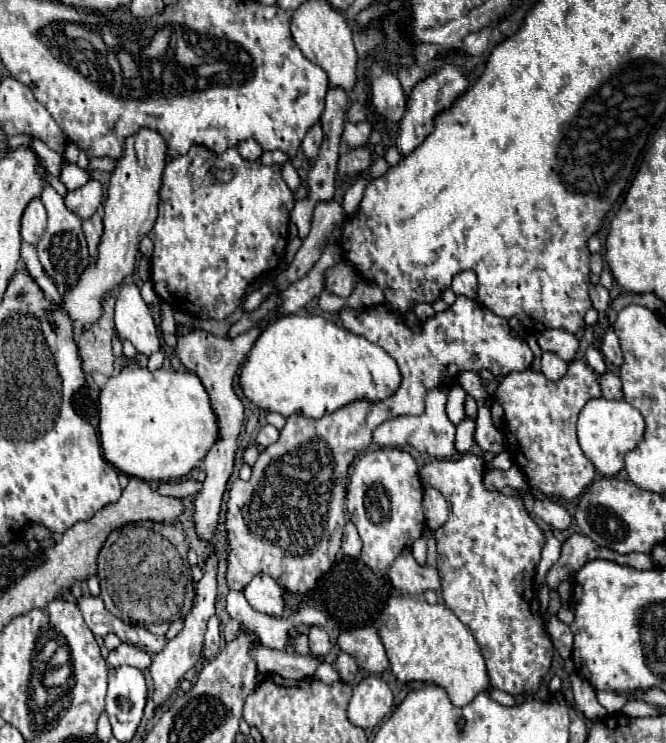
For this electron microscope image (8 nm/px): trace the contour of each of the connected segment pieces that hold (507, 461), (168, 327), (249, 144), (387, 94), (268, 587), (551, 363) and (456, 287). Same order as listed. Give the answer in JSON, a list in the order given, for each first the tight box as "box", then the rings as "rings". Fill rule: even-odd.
[{"box":[486,451,512,471],"rings":[[[502,451],[502,453],[498,453],[498,455],[494,455],[494,459],[488,463],[486,461],[486,467],[490,469],[502,469],[502,471],[506,471],[506,469],[510,469],[512,467],[512,457],[510,457],[510,453],[508,451]]]},{"box":[160,303,176,333],"rings":[[[166,303],[162,305],[162,323],[160,323],[160,329],[164,333],[176,333],[176,321],[172,317],[172,309]]]},{"box":[238,139,262,159],"rings":[[[248,139],[248,141],[240,141],[240,143],[238,143],[238,153],[240,153],[244,159],[260,159],[262,147],[260,147],[256,141]]]},{"box":[372,73,406,123],"rings":[[[382,73],[372,81],[372,103],[376,111],[392,123],[398,123],[406,111],[406,95],[392,73]]]},{"box":[242,573,284,617],"rings":[[[262,573],[254,575],[242,593],[246,601],[260,613],[280,617],[284,611],[282,587],[270,575],[262,575]]]},{"box":[542,353,568,381],"rings":[[[542,353],[542,373],[550,381],[558,381],[568,369],[568,363],[562,361],[556,353]]]},{"box":[450,271,478,299],"rings":[[[460,271],[458,275],[454,275],[450,289],[452,289],[456,295],[466,295],[466,297],[470,297],[470,299],[476,299],[476,289],[478,289],[476,273],[474,273],[474,271]]]}]

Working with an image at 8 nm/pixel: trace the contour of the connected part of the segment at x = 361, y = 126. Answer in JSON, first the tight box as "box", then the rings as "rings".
{"box":[342,121,372,147],"rings":[[[346,121],[344,133],[342,133],[342,141],[348,147],[362,147],[362,145],[368,143],[370,133],[372,133],[372,123],[370,121],[364,121],[364,123],[350,123],[350,121]]]}

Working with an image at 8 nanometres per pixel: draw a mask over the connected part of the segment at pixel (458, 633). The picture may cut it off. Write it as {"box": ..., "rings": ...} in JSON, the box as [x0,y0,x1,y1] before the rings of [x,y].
{"box":[378,595,490,707],"rings":[[[390,595],[378,617],[378,635],[398,681],[436,683],[448,691],[456,707],[468,705],[478,693],[490,689],[486,663],[476,639],[446,605],[430,605],[414,597]]]}

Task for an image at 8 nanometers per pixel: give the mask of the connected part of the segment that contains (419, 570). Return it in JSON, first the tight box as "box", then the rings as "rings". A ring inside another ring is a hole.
{"box":[386,549,440,595],"rings":[[[404,549],[400,553],[400,559],[396,559],[396,563],[392,563],[386,573],[390,587],[402,593],[422,595],[426,589],[440,589],[438,571],[428,565],[420,565],[410,549]]]}

